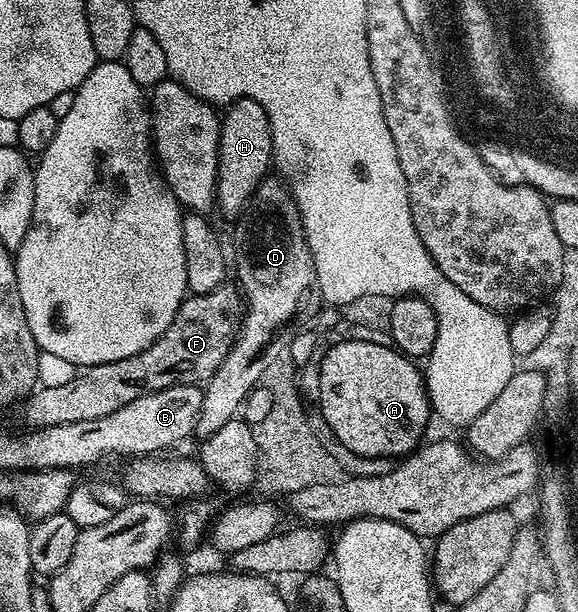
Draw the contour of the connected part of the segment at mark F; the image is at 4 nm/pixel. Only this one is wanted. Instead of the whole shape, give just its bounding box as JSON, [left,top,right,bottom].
[23,284,242,429]

